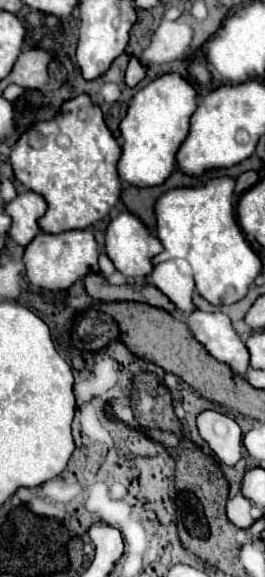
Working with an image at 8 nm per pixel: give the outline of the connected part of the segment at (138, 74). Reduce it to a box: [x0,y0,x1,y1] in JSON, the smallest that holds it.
[125,56,147,88]

